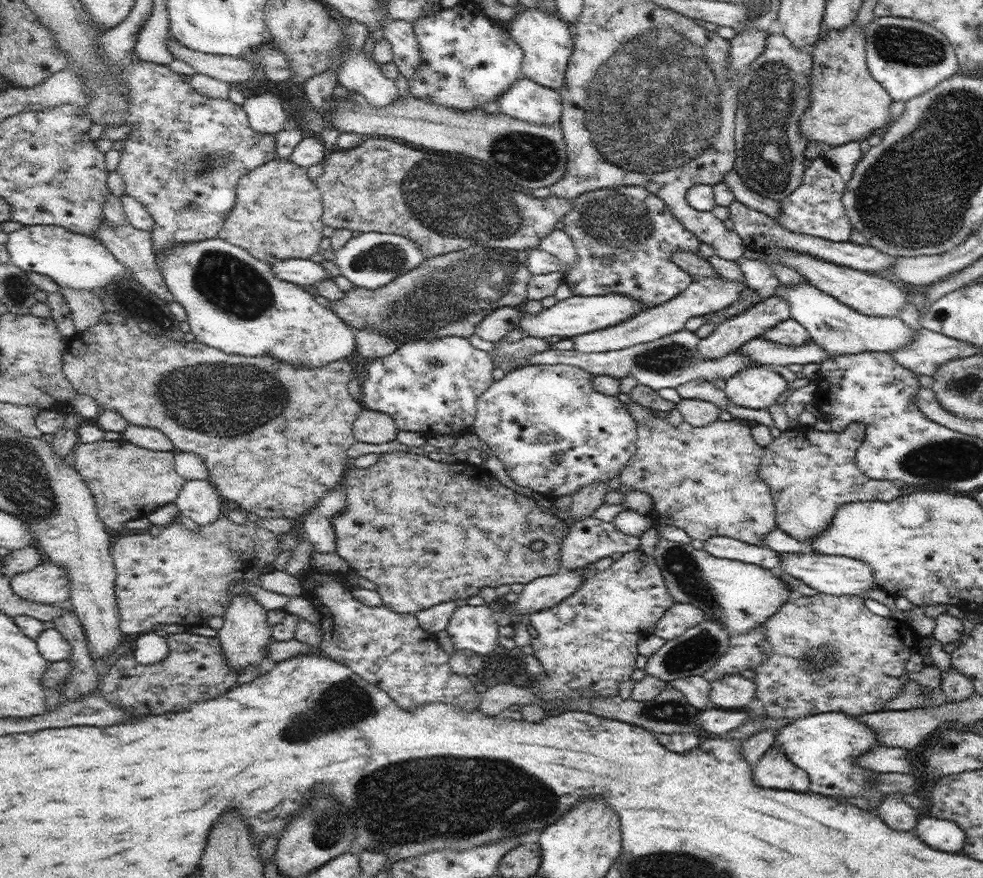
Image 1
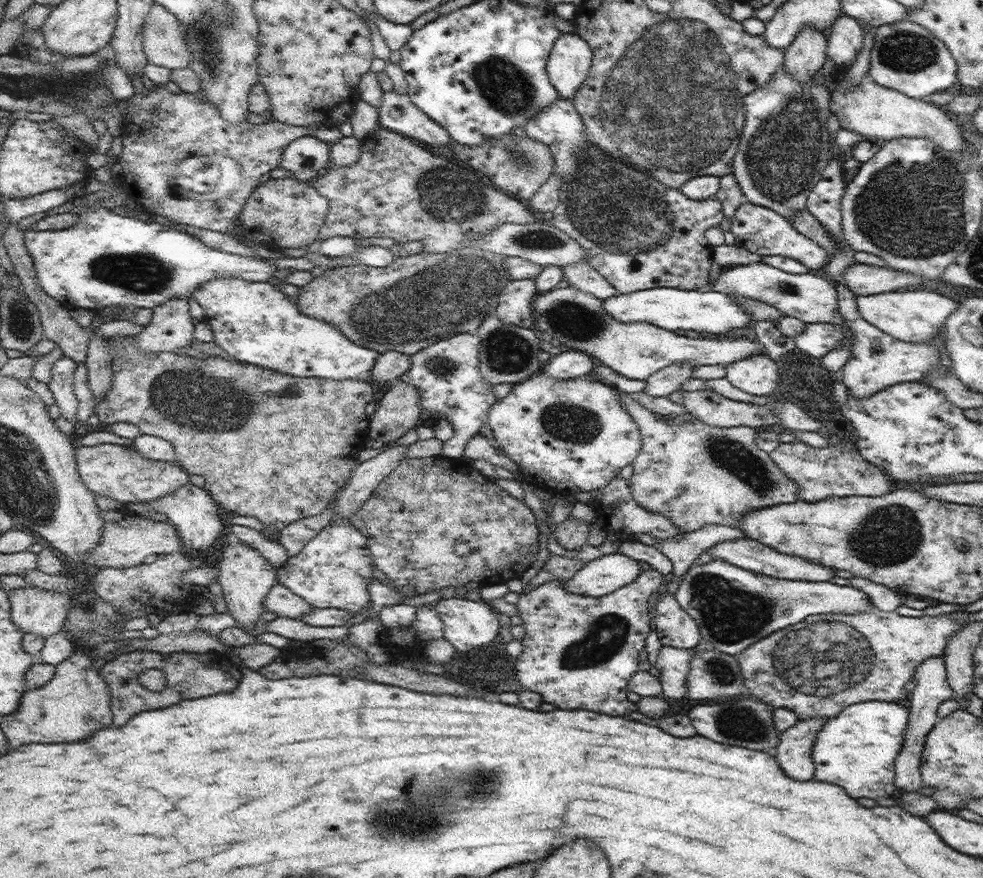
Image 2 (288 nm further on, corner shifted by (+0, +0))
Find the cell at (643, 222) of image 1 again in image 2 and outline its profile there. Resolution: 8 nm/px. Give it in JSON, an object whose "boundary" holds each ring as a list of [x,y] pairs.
{"boundary":[[[559,98],[551,106],[543,108],[535,118],[523,126],[525,134],[537,142],[549,146],[553,156],[553,170],[561,178],[559,204],[553,210],[553,226],[567,234],[587,254],[587,264],[595,268],[619,294],[631,294],[637,290],[655,288],[677,288],[677,290],[703,290],[711,268],[713,248],[705,240],[705,230],[719,226],[723,216],[721,204],[715,198],[703,202],[689,200],[681,190],[665,188],[661,182],[639,170],[627,168],[611,154],[593,146],[587,138],[581,116],[577,114],[571,100]]]}

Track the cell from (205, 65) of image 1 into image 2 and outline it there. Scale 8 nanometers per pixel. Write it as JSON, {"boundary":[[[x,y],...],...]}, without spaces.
{"boundary":[[[153,4],[153,10],[147,16],[145,52],[149,56],[149,64],[155,66],[169,70],[191,66],[191,52],[185,42],[185,30],[181,28],[181,22],[161,4]]]}

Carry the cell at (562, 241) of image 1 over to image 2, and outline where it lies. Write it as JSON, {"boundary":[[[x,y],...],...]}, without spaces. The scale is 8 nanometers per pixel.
{"boundary":[[[575,262],[571,266],[565,266],[563,268],[563,280],[567,280],[567,288],[589,292],[595,298],[599,298],[601,302],[605,298],[619,294],[595,268],[591,268],[585,262]]]}

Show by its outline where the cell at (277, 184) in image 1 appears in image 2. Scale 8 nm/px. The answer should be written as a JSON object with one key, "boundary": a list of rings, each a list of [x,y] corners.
{"boundary":[[[265,178],[251,192],[251,196],[245,200],[243,210],[239,214],[239,220],[237,220],[237,228],[233,230],[233,234],[235,234],[235,240],[245,244],[245,246],[269,246],[269,248],[275,248],[275,250],[307,248],[315,240],[319,240],[319,230],[325,224],[327,210],[329,210],[329,204],[325,202],[325,198],[321,198],[317,194],[317,190],[311,184],[297,182],[295,178],[281,178],[281,180]]]}

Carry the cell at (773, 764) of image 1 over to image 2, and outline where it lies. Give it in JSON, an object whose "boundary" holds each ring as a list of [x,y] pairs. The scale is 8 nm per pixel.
{"boundary":[[[809,718],[801,720],[795,726],[787,728],[779,734],[779,746],[773,750],[773,758],[785,776],[793,780],[813,780],[815,764],[811,758],[811,750],[817,738],[817,732],[829,718]]]}

